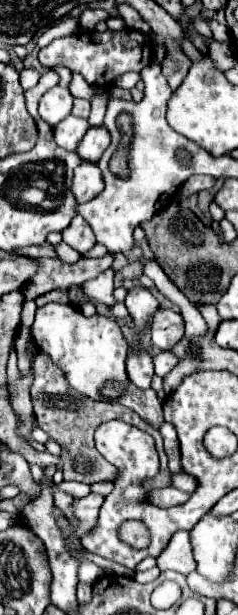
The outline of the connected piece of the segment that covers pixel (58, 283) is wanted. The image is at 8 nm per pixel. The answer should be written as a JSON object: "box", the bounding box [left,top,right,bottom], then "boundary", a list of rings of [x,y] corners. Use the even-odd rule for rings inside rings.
{"box":[23,254,113,300],"boundary":[[[107,254],[97,260],[81,258],[75,264],[67,264],[61,260],[39,258],[39,272],[23,286],[23,294],[27,300],[35,300],[37,296],[55,290],[67,288],[69,284],[83,284],[89,278],[95,278],[103,270],[113,264],[113,254]]]}

